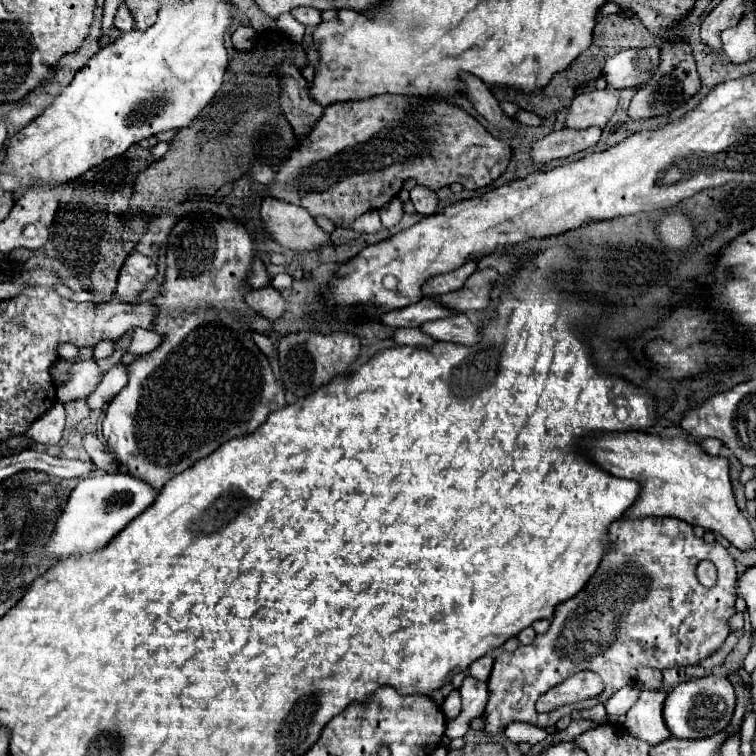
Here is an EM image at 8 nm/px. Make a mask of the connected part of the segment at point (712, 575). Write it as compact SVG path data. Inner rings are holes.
M704 560L704 562L698 564L698 580L706 588L712 588L716 584L716 568L714 568L712 562Z

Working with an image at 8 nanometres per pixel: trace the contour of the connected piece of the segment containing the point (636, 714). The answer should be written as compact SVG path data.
M642 690L638 702L628 710L624 728L648 744L656 746L662 740L670 738L670 732L662 720L662 704L666 700L666 692L662 690Z

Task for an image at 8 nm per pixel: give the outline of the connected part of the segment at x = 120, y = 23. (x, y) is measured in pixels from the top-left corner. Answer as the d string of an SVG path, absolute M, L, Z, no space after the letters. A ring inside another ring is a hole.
M120 4L118 12L116 12L116 18L114 18L114 26L120 28L122 32L130 32L134 28L134 16L132 12L128 10L126 4Z

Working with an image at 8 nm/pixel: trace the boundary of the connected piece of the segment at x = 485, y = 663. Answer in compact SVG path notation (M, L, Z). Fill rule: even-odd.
M486 654L486 656L482 656L482 658L478 658L476 662L472 662L472 664L470 664L470 674L472 674L474 678L478 678L478 680L484 680L484 682L486 682L486 680L490 678L492 664L494 664L492 656L490 656L490 654Z

